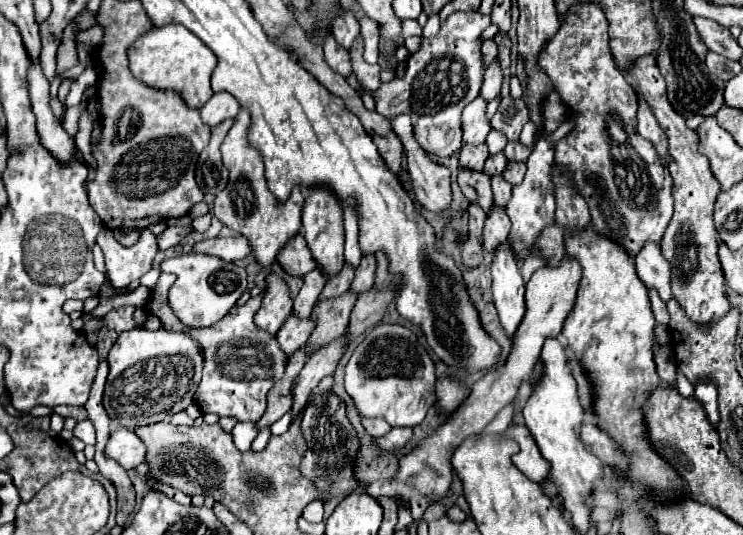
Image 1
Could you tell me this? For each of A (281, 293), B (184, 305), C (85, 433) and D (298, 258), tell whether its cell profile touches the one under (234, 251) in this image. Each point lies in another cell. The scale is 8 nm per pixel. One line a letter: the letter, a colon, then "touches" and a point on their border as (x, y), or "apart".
A: apart
B: touches (215, 256)
C: apart
D: apart

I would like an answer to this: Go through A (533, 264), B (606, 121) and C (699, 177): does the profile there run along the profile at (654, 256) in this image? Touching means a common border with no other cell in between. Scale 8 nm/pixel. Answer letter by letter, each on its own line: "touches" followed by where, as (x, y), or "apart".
A: apart
B: touches (646, 242)
C: touches (670, 267)

